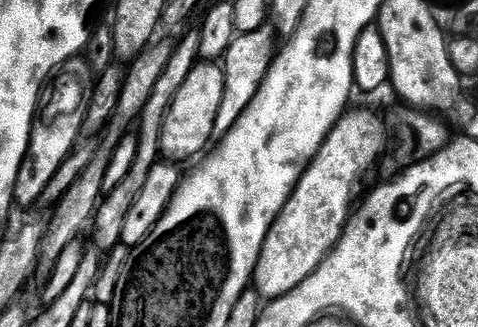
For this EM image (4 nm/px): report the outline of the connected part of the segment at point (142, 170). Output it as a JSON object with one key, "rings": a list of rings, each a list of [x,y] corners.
{"rings":[[[191,29],[182,40],[180,38],[177,40],[172,53],[172,61],[168,61],[168,66],[165,67],[164,73],[157,79],[155,87],[152,88],[152,97],[148,97],[148,105],[144,105],[142,117],[136,124],[138,148],[136,149],[136,159],[132,163],[131,169],[111,192],[104,195],[104,198],[99,202],[98,210],[94,212],[92,228],[94,227],[95,248],[93,250],[95,252],[110,251],[114,246],[117,248],[121,244],[124,217],[128,215],[128,209],[132,209],[132,201],[136,201],[136,197],[140,197],[140,189],[144,189],[144,185],[148,181],[148,173],[152,173],[155,163],[159,162],[158,141],[166,110],[176,97],[176,93],[180,91],[180,85],[184,85],[184,81],[188,81],[188,73],[192,73],[197,59],[198,32]]]}

